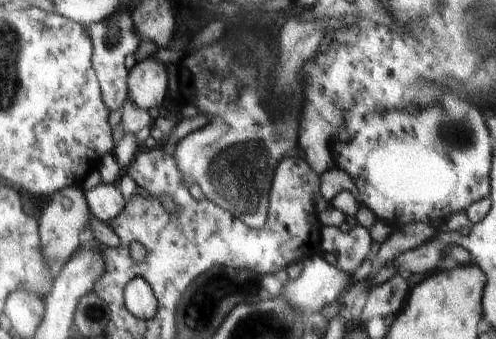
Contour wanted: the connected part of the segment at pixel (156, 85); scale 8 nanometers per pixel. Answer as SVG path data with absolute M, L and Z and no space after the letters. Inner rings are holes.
M146 58L129 69L126 78L127 99L140 109L160 109L168 97L166 64Z

